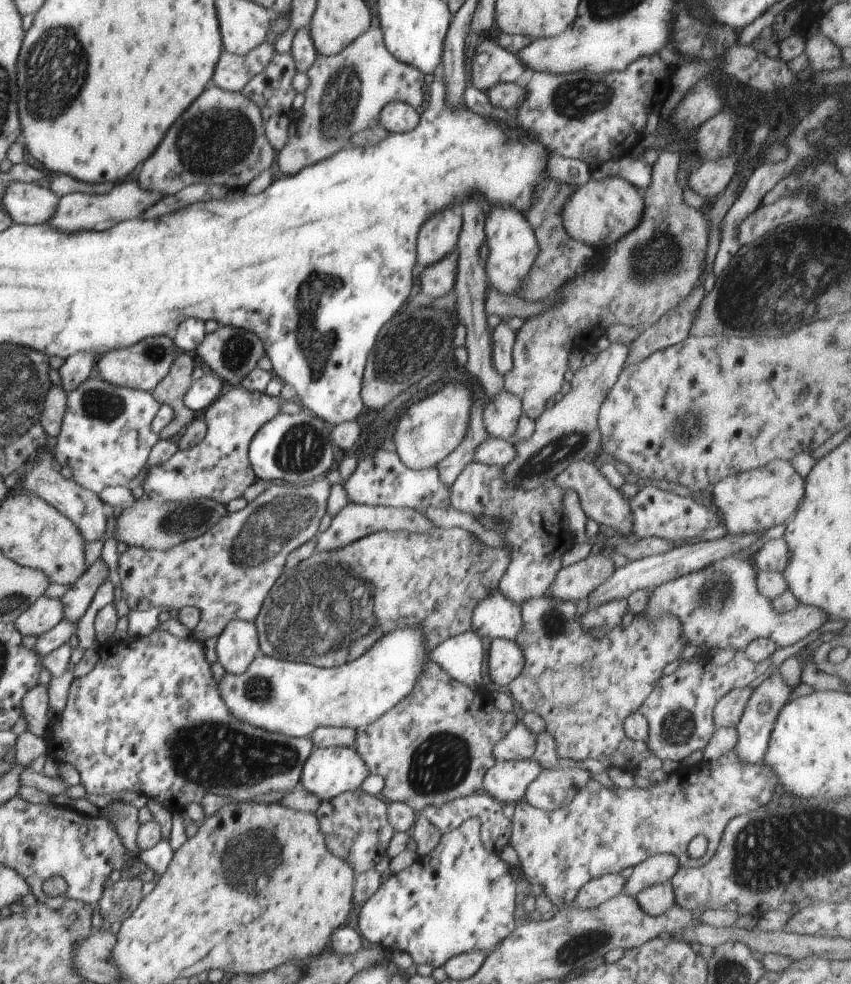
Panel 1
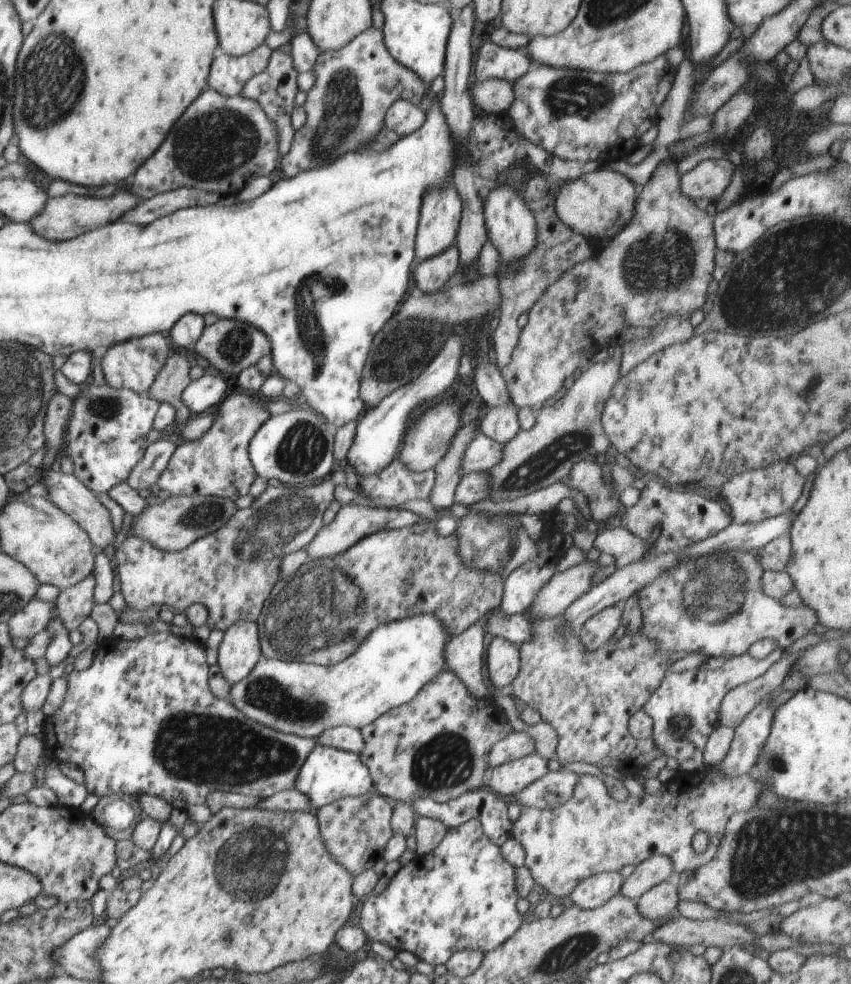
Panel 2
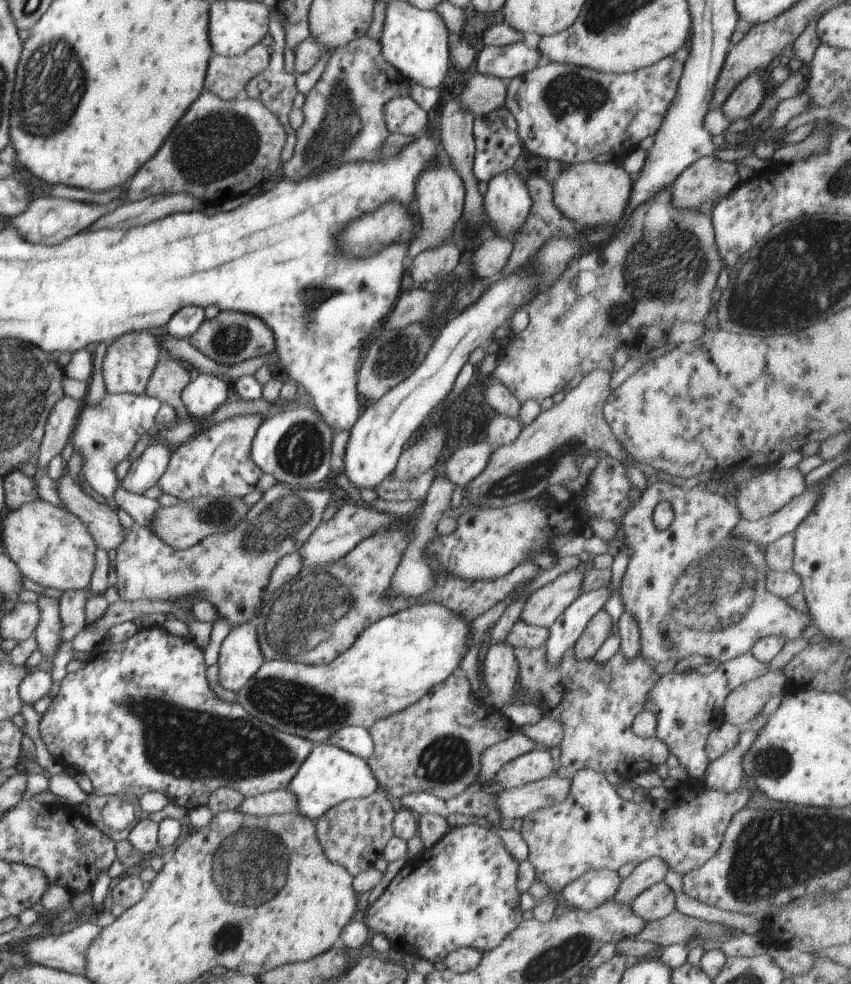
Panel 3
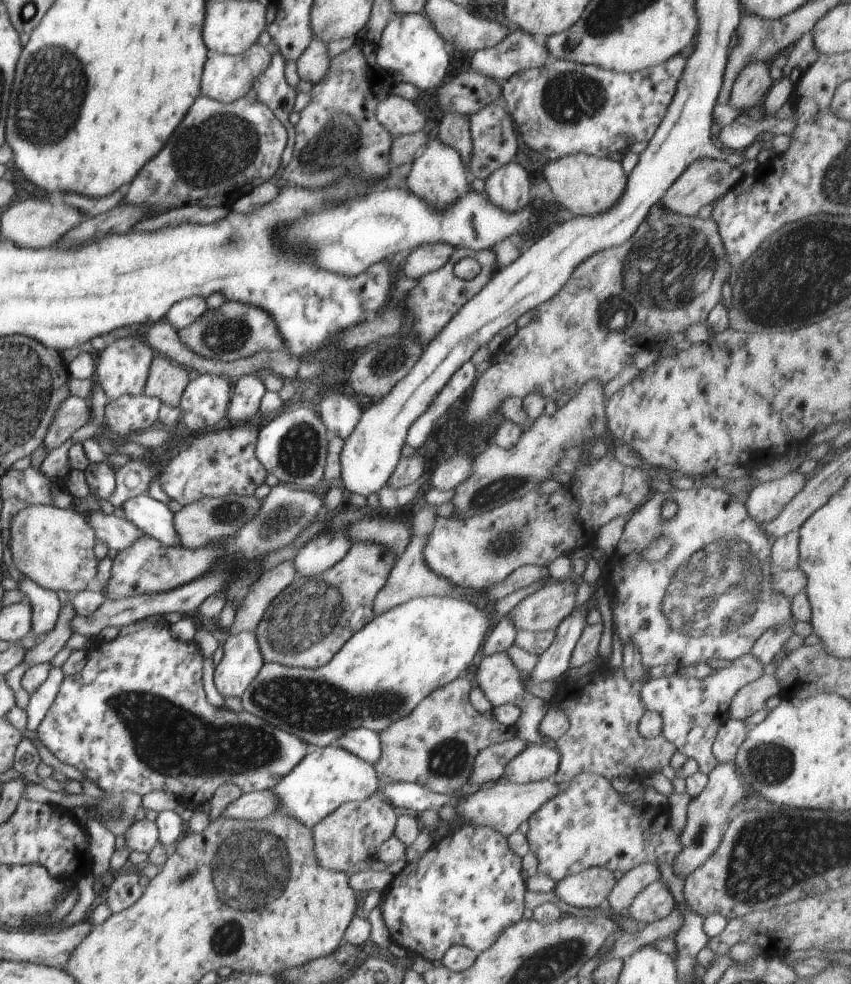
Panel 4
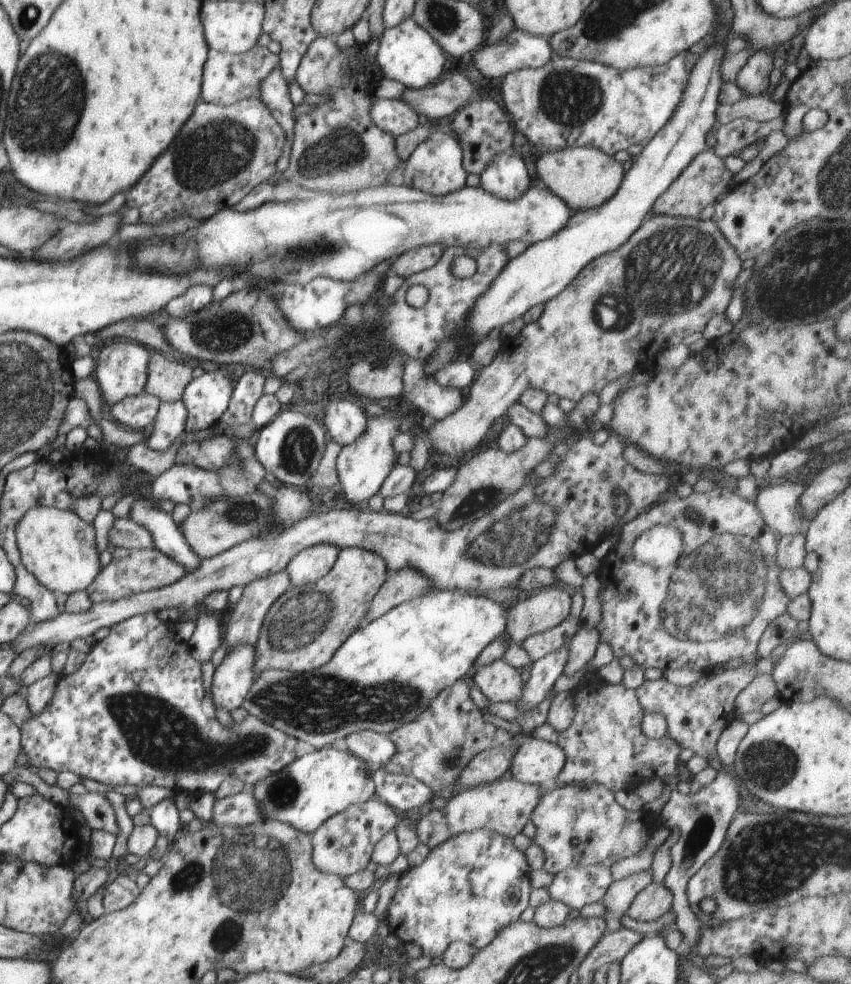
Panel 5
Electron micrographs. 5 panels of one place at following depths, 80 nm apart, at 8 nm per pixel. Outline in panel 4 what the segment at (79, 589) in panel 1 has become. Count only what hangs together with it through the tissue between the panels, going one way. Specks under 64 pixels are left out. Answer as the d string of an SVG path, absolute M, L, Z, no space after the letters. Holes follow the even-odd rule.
M72 603L62 605L56 626L47 635L40 637L40 640L37 640L33 648L27 650L23 662L33 665L50 662L72 638L73 628L71 622L76 616L78 614Z

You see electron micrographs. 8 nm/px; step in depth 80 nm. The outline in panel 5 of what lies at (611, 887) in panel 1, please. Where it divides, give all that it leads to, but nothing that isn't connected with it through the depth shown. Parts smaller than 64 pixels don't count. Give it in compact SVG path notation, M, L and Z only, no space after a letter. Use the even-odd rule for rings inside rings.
M606 865L576 866L554 875L547 889L552 900L563 902L576 913L586 904L602 902L613 881Z

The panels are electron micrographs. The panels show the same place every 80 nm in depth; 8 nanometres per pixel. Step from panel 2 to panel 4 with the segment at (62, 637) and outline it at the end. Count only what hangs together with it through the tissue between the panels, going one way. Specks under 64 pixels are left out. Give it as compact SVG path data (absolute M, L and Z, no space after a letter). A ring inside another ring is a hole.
M23 576L16 588L26 594L26 600L31 604L33 610L32 628L33 633L38 637L47 635L55 626L61 609L60 600L56 591L42 588L33 580Z

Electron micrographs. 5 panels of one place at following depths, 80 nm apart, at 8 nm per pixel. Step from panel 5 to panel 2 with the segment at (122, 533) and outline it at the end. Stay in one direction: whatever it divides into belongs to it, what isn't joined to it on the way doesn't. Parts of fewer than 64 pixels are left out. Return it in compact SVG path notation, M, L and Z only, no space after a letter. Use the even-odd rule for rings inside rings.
M50 469L44 474L44 484L48 488L47 499L56 504L62 512L66 512L82 530L88 534L92 545L97 550L107 548L109 545L116 544L115 529L112 524L110 512L100 503L94 492L91 492L76 476L73 474L64 474L60 472L54 472Z

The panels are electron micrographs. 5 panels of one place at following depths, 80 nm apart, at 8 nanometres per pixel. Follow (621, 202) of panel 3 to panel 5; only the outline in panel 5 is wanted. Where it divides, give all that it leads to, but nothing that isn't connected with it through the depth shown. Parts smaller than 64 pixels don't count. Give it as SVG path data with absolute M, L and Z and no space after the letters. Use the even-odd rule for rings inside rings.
M570 146L543 153L537 163L537 175L552 193L572 210L588 211L599 207L615 195L625 177L622 164L614 156L593 146Z

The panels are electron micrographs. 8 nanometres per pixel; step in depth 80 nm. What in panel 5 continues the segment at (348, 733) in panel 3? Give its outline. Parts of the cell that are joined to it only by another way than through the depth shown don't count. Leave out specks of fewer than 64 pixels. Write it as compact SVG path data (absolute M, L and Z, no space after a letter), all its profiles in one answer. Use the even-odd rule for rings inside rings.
M370 729L349 734L345 742L348 751L374 768L380 768L395 753L395 744L390 735Z

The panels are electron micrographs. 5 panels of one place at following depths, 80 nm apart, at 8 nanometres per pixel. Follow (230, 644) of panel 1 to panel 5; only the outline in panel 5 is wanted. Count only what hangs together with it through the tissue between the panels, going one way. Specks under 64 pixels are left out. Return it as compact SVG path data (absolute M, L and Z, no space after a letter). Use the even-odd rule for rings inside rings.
M250 643L237 644L229 650L229 653L225 654L222 663L215 668L213 675L211 694L213 695L212 700L214 700L215 708L224 707L231 712L241 706L253 680L256 678L255 658L255 645Z

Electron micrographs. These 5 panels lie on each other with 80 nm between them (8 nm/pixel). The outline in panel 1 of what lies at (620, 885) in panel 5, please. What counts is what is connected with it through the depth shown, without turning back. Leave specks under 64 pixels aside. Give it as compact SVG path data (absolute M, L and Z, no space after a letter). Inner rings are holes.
M661 853L650 856L634 867L632 876L626 881L625 887L629 896L635 898L647 887L671 881L679 868L679 859L674 854Z

